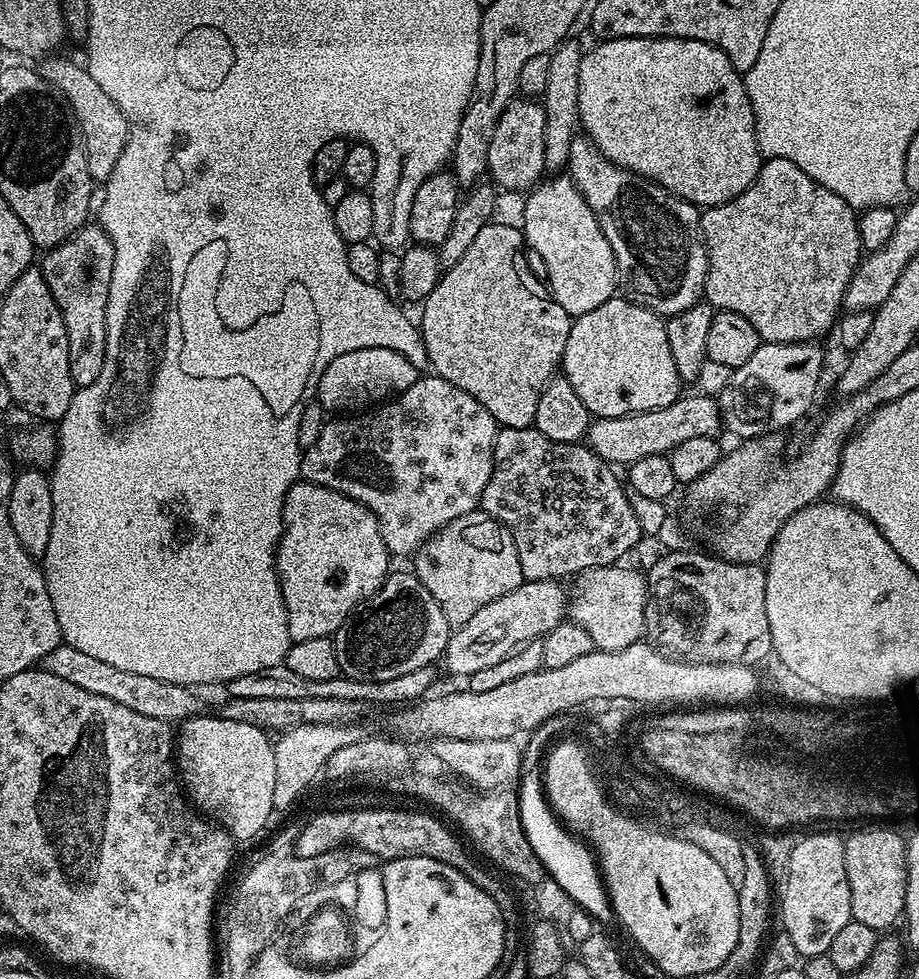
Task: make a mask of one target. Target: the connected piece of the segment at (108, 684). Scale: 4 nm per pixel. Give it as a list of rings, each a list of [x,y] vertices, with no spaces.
[[[63,642],[44,656],[42,668],[54,674],[54,678],[63,678],[73,686],[90,690],[90,694],[102,694],[102,698],[110,698],[110,702],[118,702],[118,706],[127,706],[137,714],[146,714],[146,718],[158,718],[169,726],[179,725],[205,711],[195,687],[162,682],[162,678],[150,678],[147,674],[130,674],[130,670],[118,670],[118,666],[109,666],[107,662],[101,662],[82,650],[74,650],[74,646]]]

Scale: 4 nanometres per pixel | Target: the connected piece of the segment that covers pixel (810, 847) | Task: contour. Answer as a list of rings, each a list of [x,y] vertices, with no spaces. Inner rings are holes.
[[[816,832],[813,836],[801,835],[796,841],[793,853],[790,854],[787,876],[782,881],[784,893],[778,896],[778,916],[784,923],[782,932],[789,936],[797,947],[800,958],[822,956],[830,950],[830,942],[834,942],[842,926],[853,920],[851,912],[850,883],[847,881],[846,854],[844,853],[845,837],[835,836],[832,832]]]

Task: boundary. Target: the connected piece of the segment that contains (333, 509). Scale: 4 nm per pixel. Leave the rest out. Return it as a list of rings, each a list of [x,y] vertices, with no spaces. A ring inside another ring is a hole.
[[[307,482],[292,484],[286,494],[284,529],[276,548],[276,573],[280,579],[292,641],[335,634],[346,617],[380,589],[390,571],[388,560],[390,553],[384,545],[380,527],[366,505],[326,486]]]

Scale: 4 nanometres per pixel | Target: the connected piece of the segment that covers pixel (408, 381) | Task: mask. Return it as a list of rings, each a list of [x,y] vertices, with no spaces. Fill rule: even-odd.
[[[367,348],[366,350],[350,350],[350,354],[338,354],[322,370],[322,378],[316,387],[315,399],[332,414],[352,414],[357,410],[368,410],[379,406],[389,398],[400,396],[418,378],[418,369],[402,354],[394,350]]]

